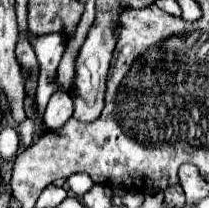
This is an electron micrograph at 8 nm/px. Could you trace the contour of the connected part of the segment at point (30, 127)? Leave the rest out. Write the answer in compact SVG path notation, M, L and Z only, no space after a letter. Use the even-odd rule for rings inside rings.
M25 120L19 126L20 140L24 144L24 148L28 148L32 144L32 138L36 132L36 125L33 120Z

